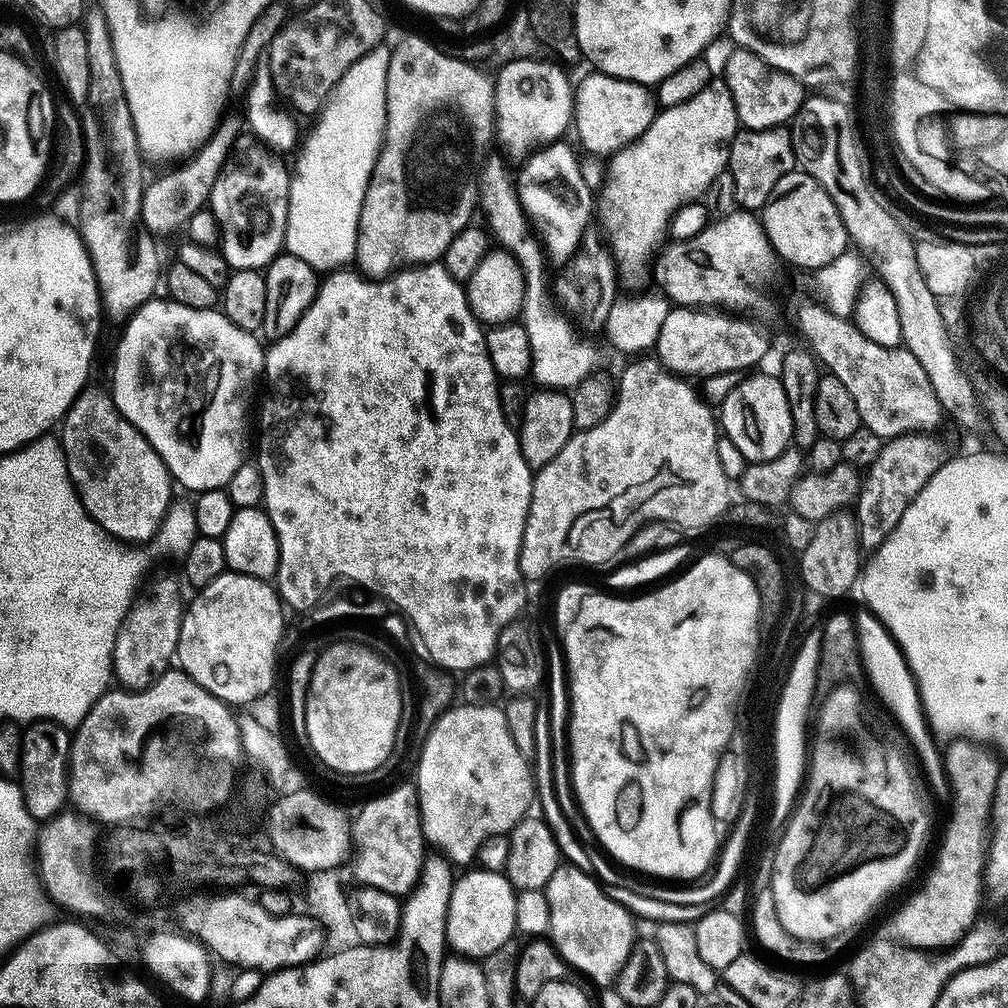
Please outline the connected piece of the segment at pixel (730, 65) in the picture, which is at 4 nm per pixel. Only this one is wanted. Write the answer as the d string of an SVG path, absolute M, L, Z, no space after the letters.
M733 47L731 51L724 60L722 79L734 98L737 121L744 128L778 128L787 125L804 104L805 85L790 74L771 68L750 50Z

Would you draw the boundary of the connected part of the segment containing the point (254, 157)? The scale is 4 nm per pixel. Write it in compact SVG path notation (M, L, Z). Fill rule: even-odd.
M241 134L232 144L224 171L214 182L210 197L210 210L220 223L219 251L232 270L264 270L275 256L281 255L284 247L284 231L288 225L288 185L290 168L267 144L253 134Z

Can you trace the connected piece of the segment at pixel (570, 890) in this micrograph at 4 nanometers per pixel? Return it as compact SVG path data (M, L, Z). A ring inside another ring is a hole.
M567 862L561 863L560 867L554 870L546 889L550 902L548 932L550 933L551 943L556 945L556 951L577 973L585 972L596 984L611 985L632 949L634 917L618 902L608 898L605 889L595 883L599 884L589 873L578 870Z

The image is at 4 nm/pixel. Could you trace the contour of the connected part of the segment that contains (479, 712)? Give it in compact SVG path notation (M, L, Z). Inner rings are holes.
M461 703L459 707L449 707L447 710L441 712L436 718L436 723L427 729L428 737L424 740L424 749L420 752L420 761L416 764L416 780L414 779L416 799L420 801L420 828L424 832L425 841L428 841L431 845L434 843L438 847L443 848L440 850L456 866L468 863L468 865L471 865L475 859L477 849L480 848L482 842L486 842L486 838L494 838L495 836L502 836L511 832L518 821L523 820L525 816L529 815L531 808L528 807L533 807L534 804L530 760L529 757L520 753L518 746L514 746L514 738L510 738L510 726L506 726L503 707L497 706L495 703Z

